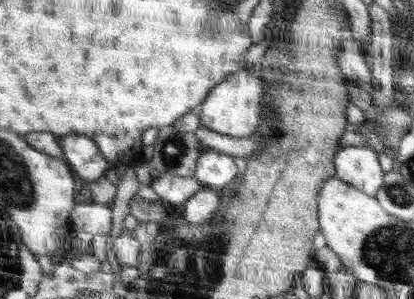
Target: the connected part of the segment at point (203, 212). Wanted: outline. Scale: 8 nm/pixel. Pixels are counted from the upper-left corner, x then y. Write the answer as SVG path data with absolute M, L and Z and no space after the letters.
M206 187L184 203L183 218L189 224L207 224L219 208L220 195L218 191Z

